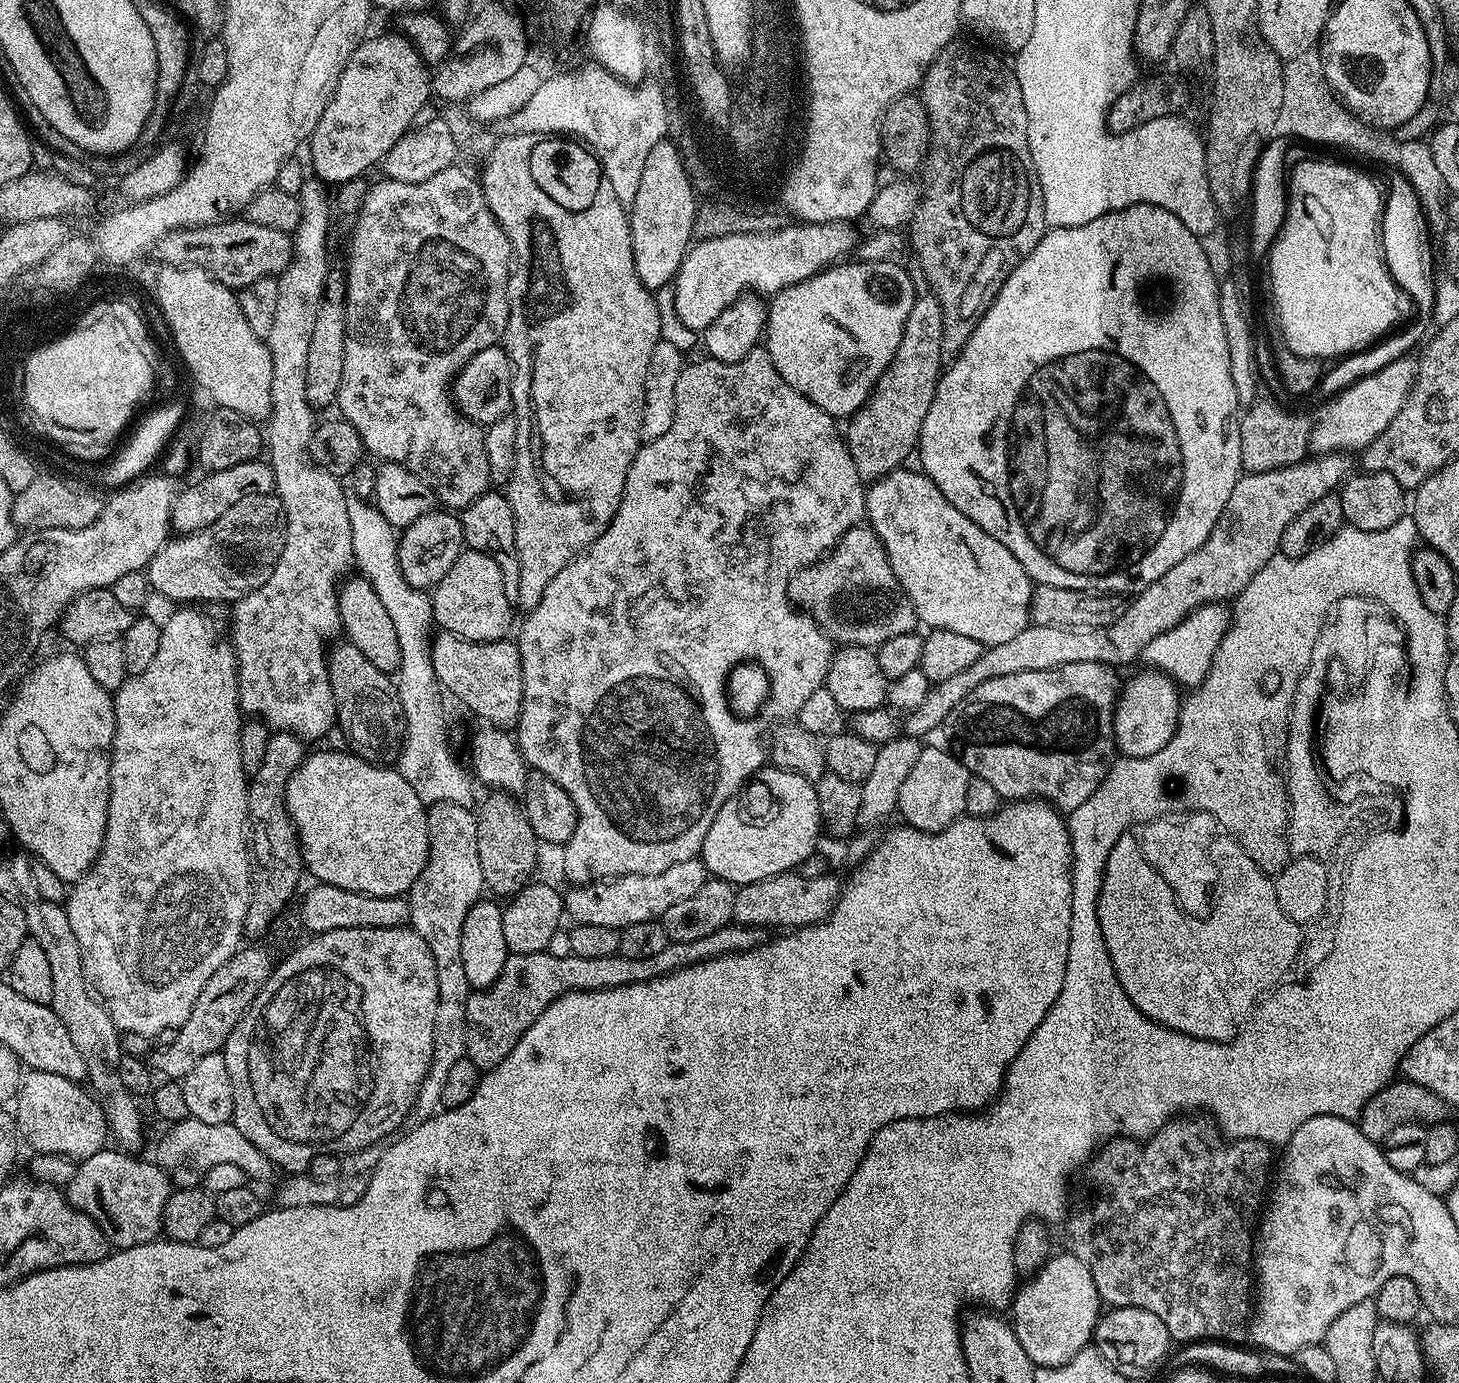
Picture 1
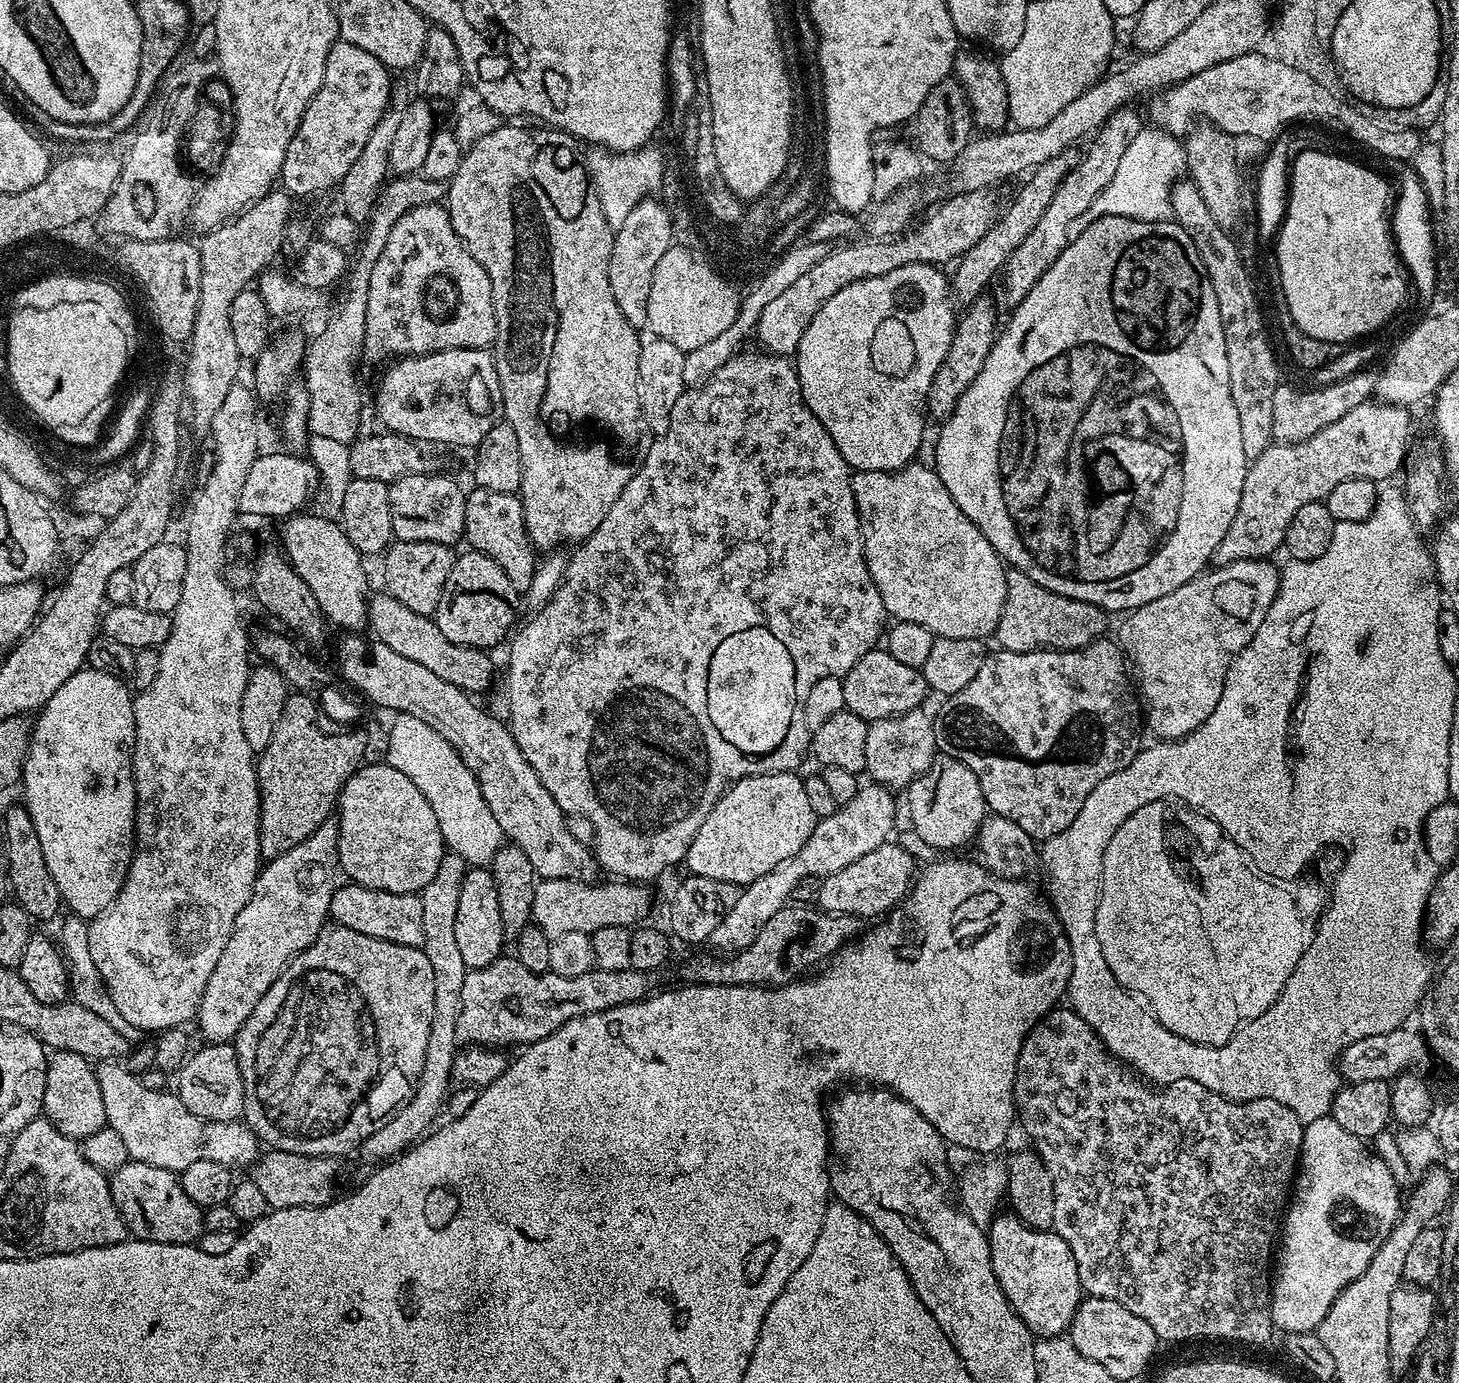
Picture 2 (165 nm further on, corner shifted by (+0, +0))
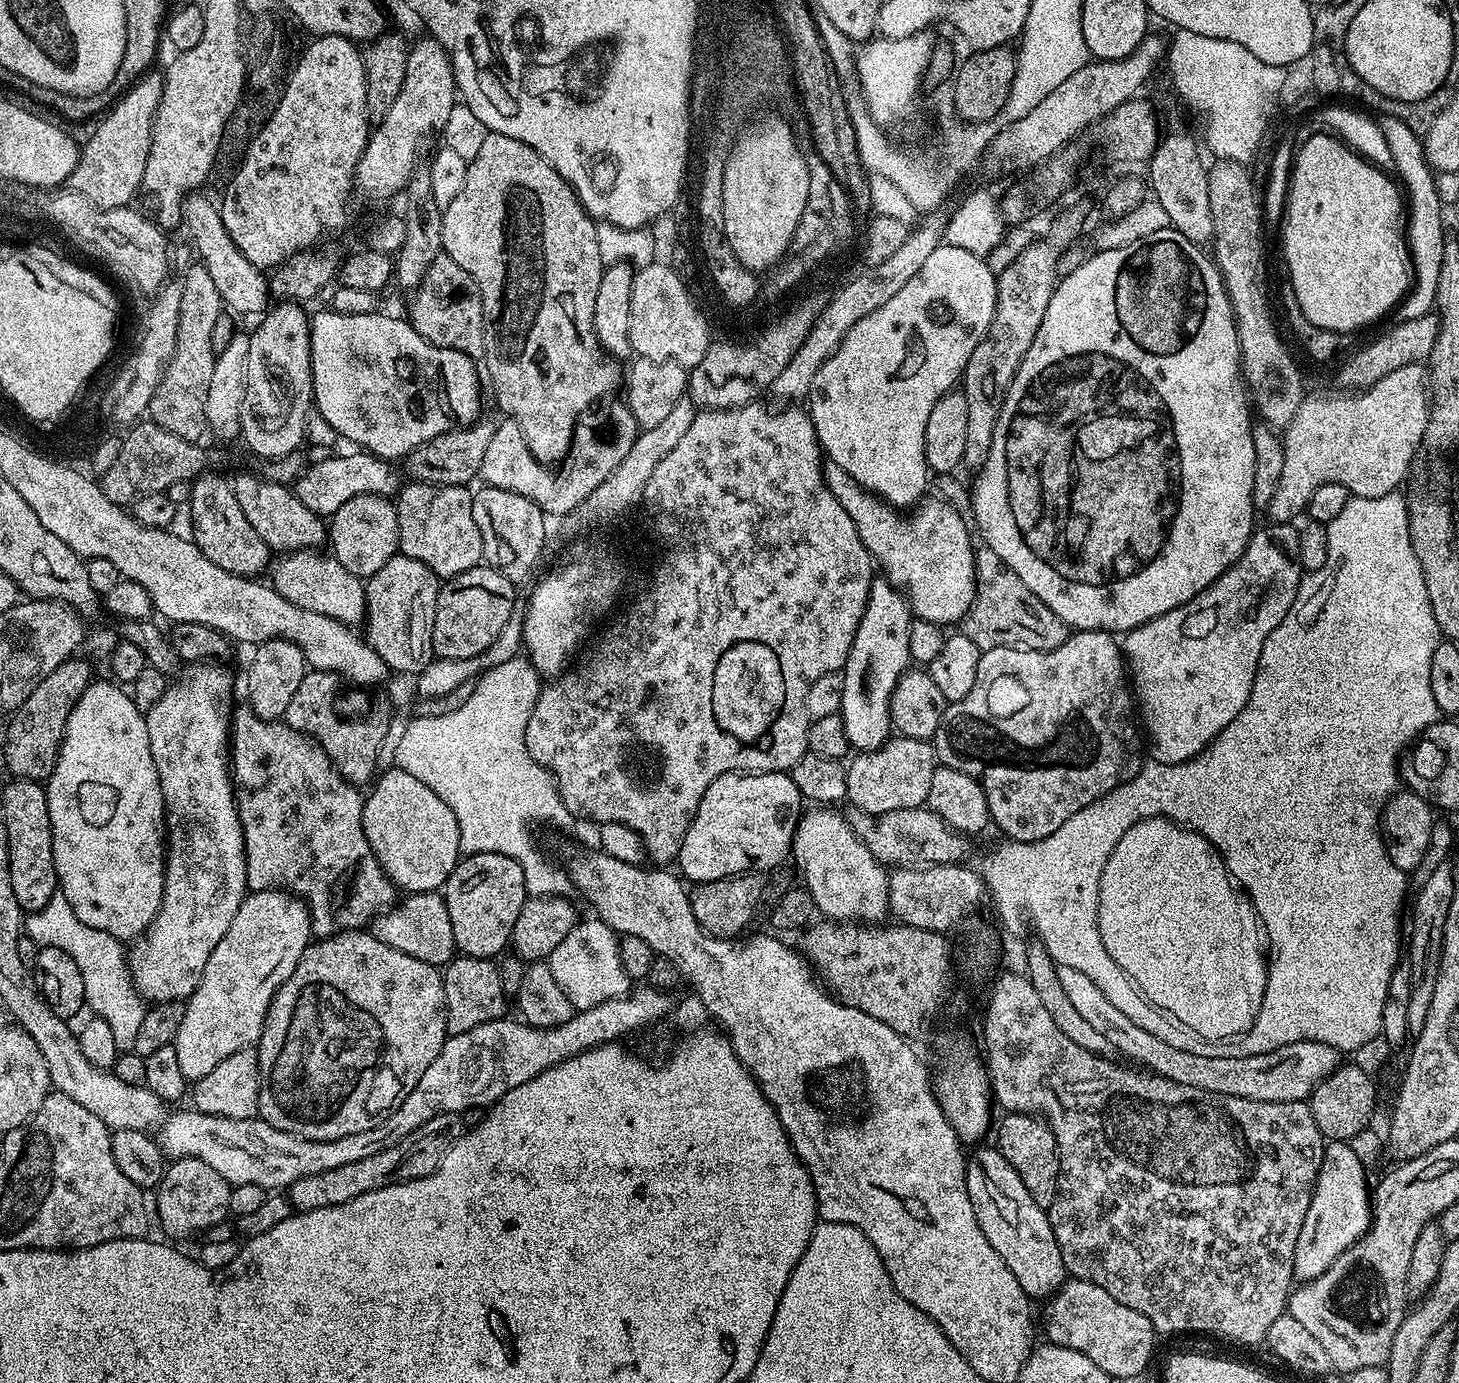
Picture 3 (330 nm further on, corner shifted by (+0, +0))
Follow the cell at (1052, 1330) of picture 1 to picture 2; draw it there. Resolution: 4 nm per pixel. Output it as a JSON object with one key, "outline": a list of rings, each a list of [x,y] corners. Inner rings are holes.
{"outline":[[[1015,1214],[1007,1215],[997,1215],[986,1228],[998,1286],[1033,1337],[1064,1336],[1082,1299],[1074,1254],[1057,1232],[1027,1228]]]}

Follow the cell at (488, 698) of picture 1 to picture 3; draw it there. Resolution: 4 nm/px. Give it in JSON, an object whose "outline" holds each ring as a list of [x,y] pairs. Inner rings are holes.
{"outline":[[[305,550],[281,555],[270,568],[272,589],[282,594],[286,602],[302,606],[302,610],[314,610],[318,614],[326,614],[326,618],[334,618],[349,626],[363,625],[366,620],[365,581],[350,574],[346,566],[342,566],[342,562],[338,562],[335,556],[331,554],[323,556],[322,553],[320,550]]]}

